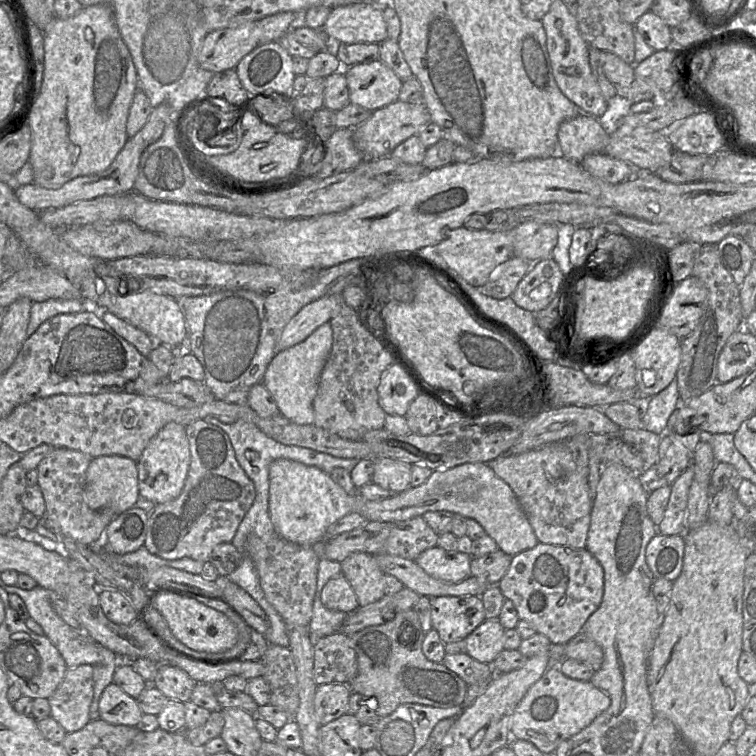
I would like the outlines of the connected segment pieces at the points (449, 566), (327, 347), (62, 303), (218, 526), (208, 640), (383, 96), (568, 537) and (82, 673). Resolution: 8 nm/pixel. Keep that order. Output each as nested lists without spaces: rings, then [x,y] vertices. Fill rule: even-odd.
[[[432,547],[414,560],[428,575],[449,583],[458,583],[471,576],[472,556],[460,551]]]
[[[326,322],[304,341],[278,352],[266,369],[263,384],[273,396],[279,413],[296,424],[314,423],[313,401],[317,394],[320,374],[330,355],[332,344],[332,327],[330,322]]]
[[[50,299],[43,302],[32,302],[30,320],[26,330],[26,339],[30,337],[45,321],[60,314],[73,314],[87,310],[85,300]]]
[[[198,419],[186,426],[190,448],[190,467],[180,495],[169,502],[157,504],[148,519],[143,546],[153,555],[165,560],[191,558],[202,563],[209,561],[211,552],[220,543],[230,543],[256,496],[255,486],[239,465],[228,435],[218,426]]]
[[[162,590],[150,599],[152,610],[161,624],[165,621],[173,637],[197,652],[222,653],[232,648],[237,642],[237,629],[233,623],[221,612],[181,594]]]
[[[381,60],[343,70],[351,103],[373,112],[398,100],[403,81]]]
[[[552,443],[519,455],[503,454],[489,465],[514,492],[540,543],[586,548],[592,500],[587,477],[578,472],[566,443]]]
[[[92,666],[67,669],[63,681],[48,698],[50,716],[66,733],[81,730],[90,722],[93,693]]]

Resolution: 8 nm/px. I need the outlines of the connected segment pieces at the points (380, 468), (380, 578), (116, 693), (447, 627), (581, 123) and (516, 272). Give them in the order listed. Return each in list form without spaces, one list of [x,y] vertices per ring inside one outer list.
[[[376,457],[372,482],[395,494],[401,493],[410,487],[411,467],[401,460]]]
[[[355,552],[340,564],[342,574],[357,596],[359,606],[376,602],[385,595],[384,573],[378,566],[375,555]]]
[[[114,682],[102,692],[99,700],[101,720],[110,724],[135,727],[142,718],[142,711],[136,699],[126,694]]]
[[[481,596],[432,597],[431,623],[444,644],[464,640],[486,620]]]
[[[582,113],[560,124],[557,139],[558,153],[578,163],[589,154],[604,151],[609,130],[601,120]]]
[[[513,256],[498,265],[491,272],[488,282],[477,289],[482,294],[495,299],[510,297],[532,264],[520,257]]]

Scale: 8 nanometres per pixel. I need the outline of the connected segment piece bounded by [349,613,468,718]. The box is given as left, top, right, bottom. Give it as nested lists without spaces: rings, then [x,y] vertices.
[[[397,613],[384,624],[349,635],[358,664],[357,674],[349,686],[365,698],[376,699],[375,712],[379,718],[388,716],[402,704],[450,708],[461,706],[465,700],[468,685],[442,662],[430,661],[422,652],[424,636],[414,631],[413,625],[401,622],[400,613]]]

